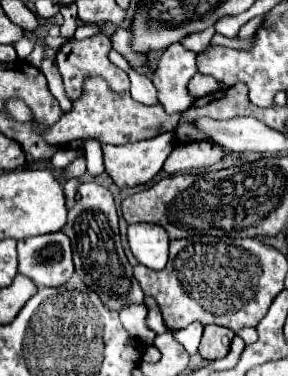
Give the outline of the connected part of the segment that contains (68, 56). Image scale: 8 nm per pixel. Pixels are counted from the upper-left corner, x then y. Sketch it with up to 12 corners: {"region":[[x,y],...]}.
{"region":[[69,38],[55,64],[65,94],[77,100],[85,78],[105,78],[113,92],[129,76],[109,60],[111,38]]}

